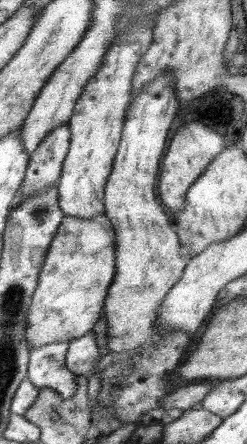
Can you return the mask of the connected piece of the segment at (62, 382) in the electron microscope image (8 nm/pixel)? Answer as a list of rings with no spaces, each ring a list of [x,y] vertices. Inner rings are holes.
[[[74,339],[69,341],[59,341],[58,343],[51,343],[46,347],[31,350],[31,366],[28,377],[39,387],[52,387],[61,393],[64,399],[72,399],[77,395],[79,383],[79,374],[74,373],[67,366],[67,355],[69,354],[70,344]]]

